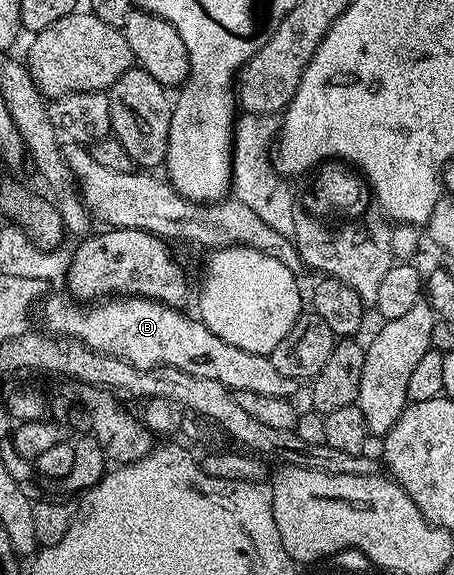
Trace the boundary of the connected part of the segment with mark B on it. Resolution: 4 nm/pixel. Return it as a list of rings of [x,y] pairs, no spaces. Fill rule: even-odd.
[[[49,293],[43,299],[44,304],[44,326],[43,329],[49,335],[59,336],[64,340],[75,340],[110,356],[118,356],[139,370],[149,370],[159,366],[178,368],[182,372],[190,372],[190,376],[206,376],[206,380],[218,380],[218,384],[227,386],[235,392],[245,389],[258,392],[264,396],[288,398],[295,392],[298,386],[297,379],[282,376],[274,368],[271,357],[266,354],[255,354],[254,352],[242,352],[242,348],[234,348],[234,344],[226,344],[199,317],[183,314],[183,309],[167,306],[161,302],[155,302],[153,298],[134,298],[131,296],[109,296],[103,300],[97,300],[85,309],[79,301],[73,300],[67,293]]]

